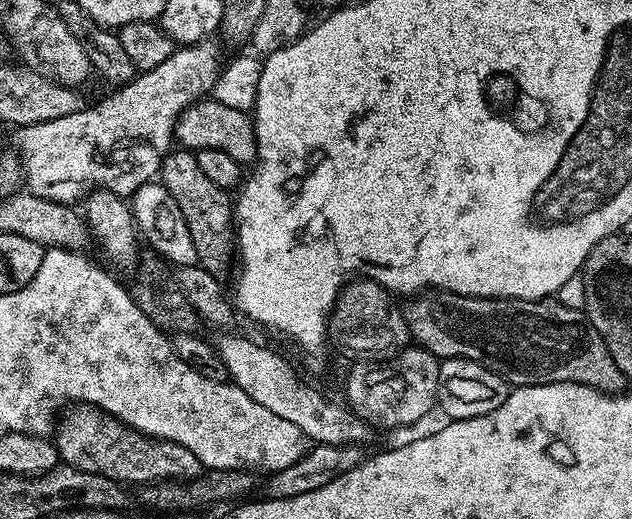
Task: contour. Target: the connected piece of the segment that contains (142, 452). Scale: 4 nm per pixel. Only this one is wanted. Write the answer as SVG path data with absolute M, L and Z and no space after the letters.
M77 404L65 416L59 418L54 431L54 444L59 460L67 466L83 469L88 473L110 477L122 484L164 483L168 479L194 479L201 474L198 457L186 449L165 439L149 439L147 435L125 426L88 404Z

